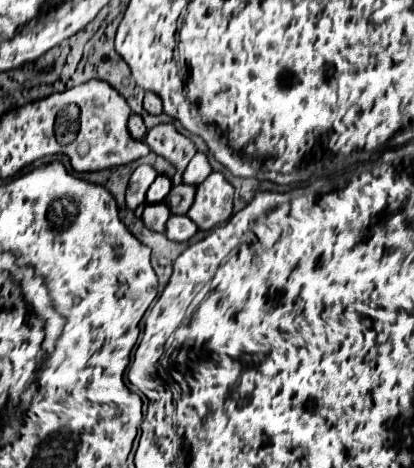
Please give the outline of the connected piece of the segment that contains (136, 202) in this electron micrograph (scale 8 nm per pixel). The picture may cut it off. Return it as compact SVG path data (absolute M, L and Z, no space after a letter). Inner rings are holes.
M142 164L134 170L134 174L130 176L130 184L128 184L128 192L126 192L126 204L128 208L136 210L140 204L144 204L146 198L146 190L150 188L150 184L156 178L156 170L150 164Z

